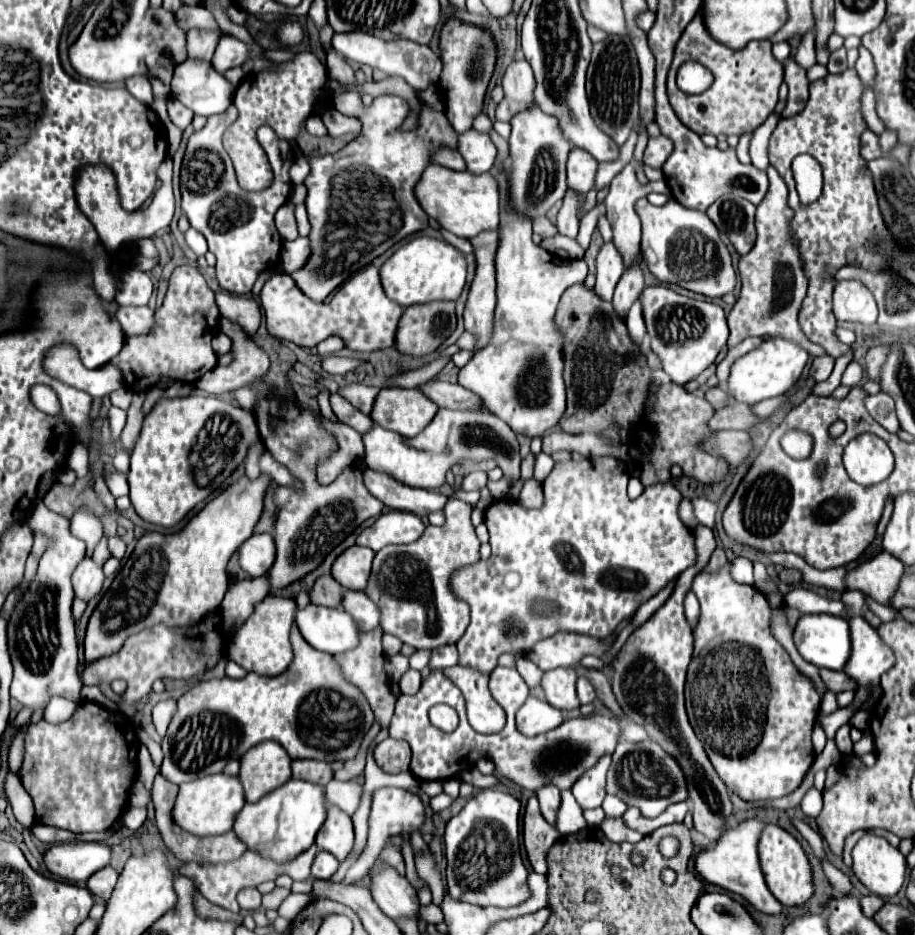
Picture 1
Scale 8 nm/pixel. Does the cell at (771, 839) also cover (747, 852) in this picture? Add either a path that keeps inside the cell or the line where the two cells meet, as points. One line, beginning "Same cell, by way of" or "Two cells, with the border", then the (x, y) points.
Two cells, with the border (766, 824), (764, 832), (761, 833), (760, 845), (758, 846), (761, 869), (763, 870), (769, 891), (784, 906)

